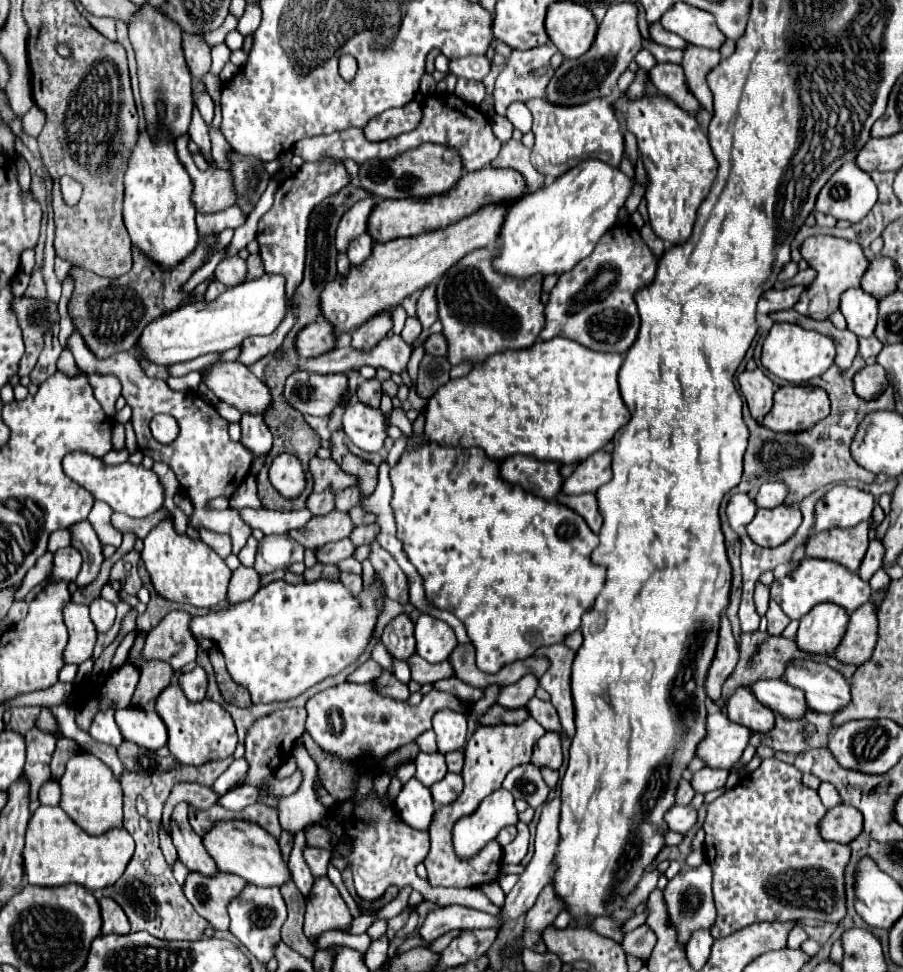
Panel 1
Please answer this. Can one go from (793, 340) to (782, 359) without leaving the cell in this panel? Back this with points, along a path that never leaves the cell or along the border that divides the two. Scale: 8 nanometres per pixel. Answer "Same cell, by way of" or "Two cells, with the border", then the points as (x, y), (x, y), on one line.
Same cell, by way of (787, 350)

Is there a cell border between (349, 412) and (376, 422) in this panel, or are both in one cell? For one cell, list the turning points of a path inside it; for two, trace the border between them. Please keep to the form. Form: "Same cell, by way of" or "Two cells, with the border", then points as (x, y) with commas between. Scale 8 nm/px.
Same cell, by way of (360, 423)

